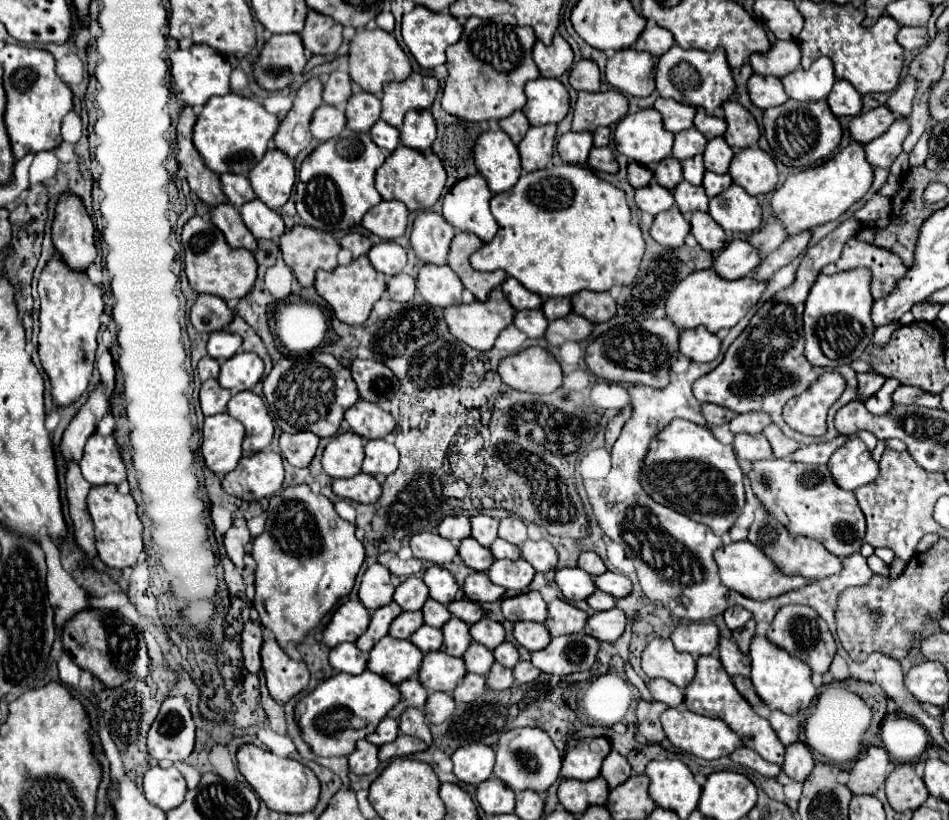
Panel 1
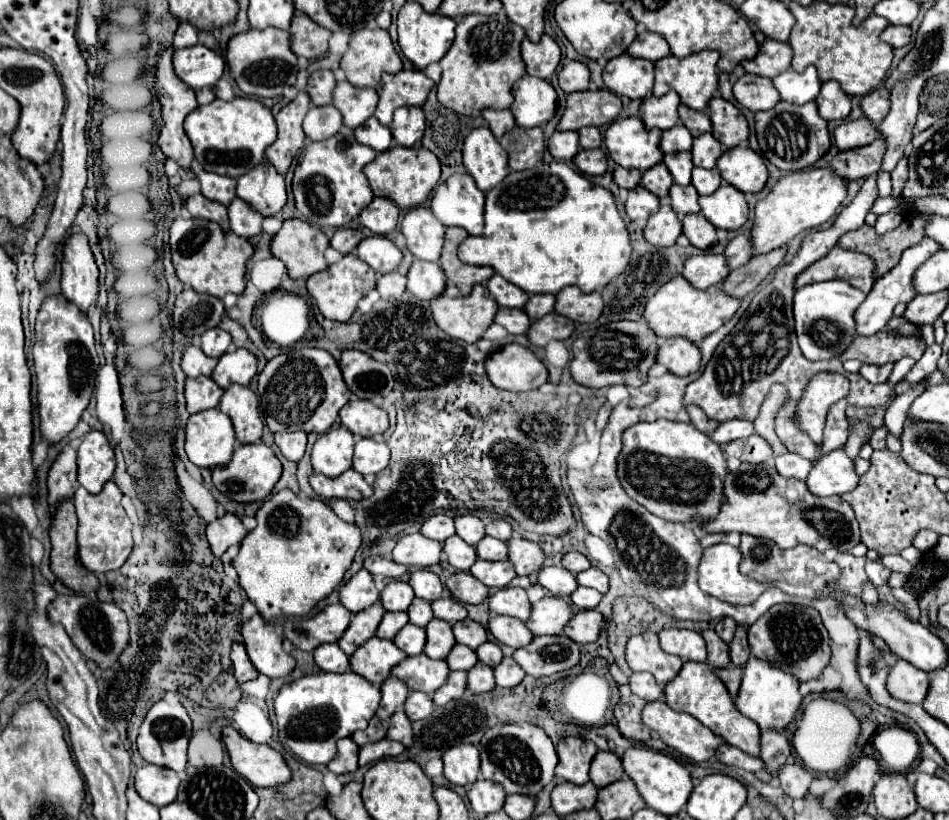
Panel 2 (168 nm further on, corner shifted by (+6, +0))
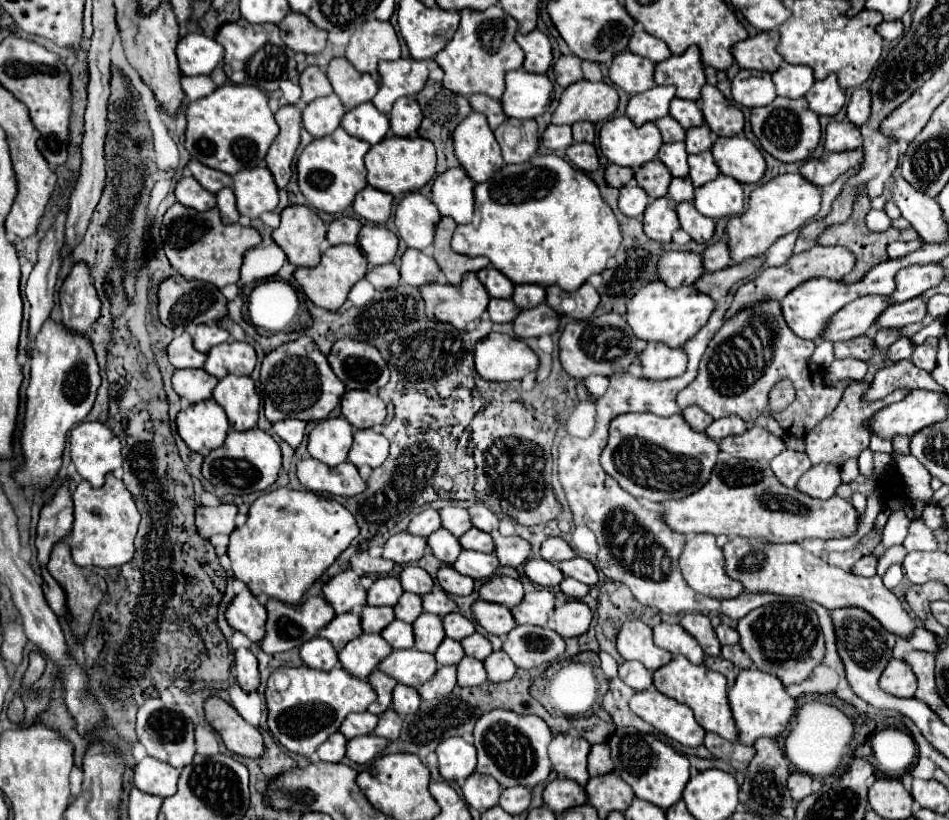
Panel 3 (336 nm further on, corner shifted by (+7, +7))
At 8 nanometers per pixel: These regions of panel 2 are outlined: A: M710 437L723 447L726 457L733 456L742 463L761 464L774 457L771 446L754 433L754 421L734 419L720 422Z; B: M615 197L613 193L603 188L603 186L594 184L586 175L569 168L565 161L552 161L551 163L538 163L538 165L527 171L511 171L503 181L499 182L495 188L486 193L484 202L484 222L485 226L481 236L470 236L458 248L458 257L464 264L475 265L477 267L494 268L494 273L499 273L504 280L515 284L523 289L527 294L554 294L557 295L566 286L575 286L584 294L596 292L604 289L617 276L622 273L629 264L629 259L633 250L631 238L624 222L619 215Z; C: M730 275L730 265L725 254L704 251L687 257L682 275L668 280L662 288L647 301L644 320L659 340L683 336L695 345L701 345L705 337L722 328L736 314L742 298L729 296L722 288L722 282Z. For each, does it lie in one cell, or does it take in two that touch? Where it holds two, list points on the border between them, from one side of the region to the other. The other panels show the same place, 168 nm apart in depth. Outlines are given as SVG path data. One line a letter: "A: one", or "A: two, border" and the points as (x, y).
A: two, border (754, 433), (744, 438), (733, 439), (723, 447)
B: one
C: two, border (681, 275), (700, 288), (721, 283)

